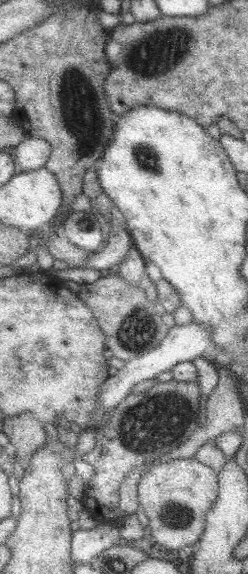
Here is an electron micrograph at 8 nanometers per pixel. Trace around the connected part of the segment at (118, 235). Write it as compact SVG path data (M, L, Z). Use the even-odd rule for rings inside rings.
M112 224L111 234L104 250L99 250L90 256L85 269L116 269L118 264L128 255L130 248L133 245L133 239L129 236L125 229L122 229L118 224Z

